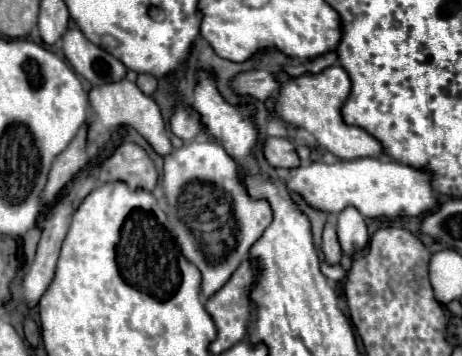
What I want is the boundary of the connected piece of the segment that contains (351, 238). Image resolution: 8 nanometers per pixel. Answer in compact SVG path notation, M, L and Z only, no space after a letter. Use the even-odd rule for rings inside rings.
M348 206L346 210L342 210L338 214L338 240L340 240L342 252L348 256L352 252L364 248L368 242L366 222L364 222L362 214L352 206Z

